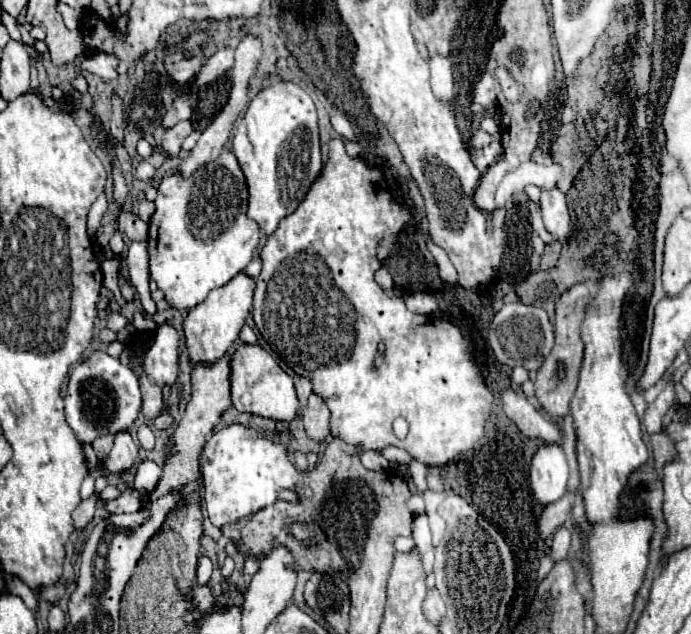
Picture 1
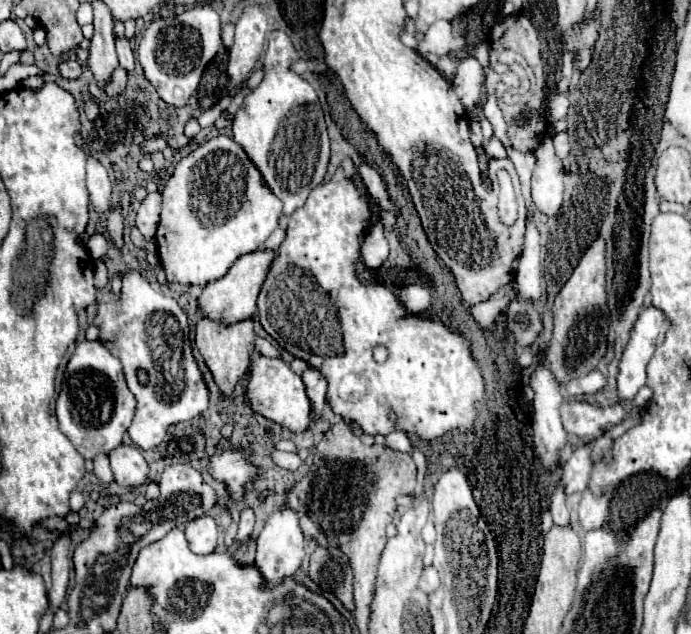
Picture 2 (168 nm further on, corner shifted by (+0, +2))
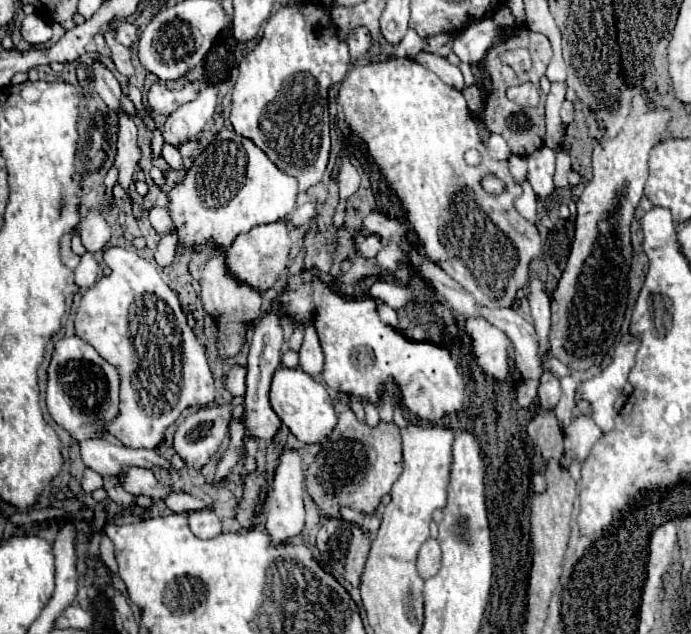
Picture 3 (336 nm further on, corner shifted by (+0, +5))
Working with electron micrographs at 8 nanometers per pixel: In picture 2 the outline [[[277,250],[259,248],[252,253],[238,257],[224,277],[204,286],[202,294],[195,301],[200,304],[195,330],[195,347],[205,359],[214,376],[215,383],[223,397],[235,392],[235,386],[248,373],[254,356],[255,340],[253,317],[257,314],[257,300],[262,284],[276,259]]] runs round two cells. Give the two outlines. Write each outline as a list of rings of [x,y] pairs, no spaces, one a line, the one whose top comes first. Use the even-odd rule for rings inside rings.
[[[259,248],[252,253],[238,257],[224,277],[220,277],[220,279],[203,287],[202,294],[195,301],[196,305],[200,304],[200,309],[202,309],[199,310],[199,313],[226,323],[243,321],[243,319],[256,316],[260,290],[262,290],[262,284],[276,256],[277,250]]]
[[[204,314],[198,315],[197,318],[195,347],[198,348],[201,356],[205,359],[222,396],[228,398],[235,392],[235,386],[248,373],[250,362],[255,354],[254,338],[257,333],[254,332],[254,320],[249,318],[226,323]]]

